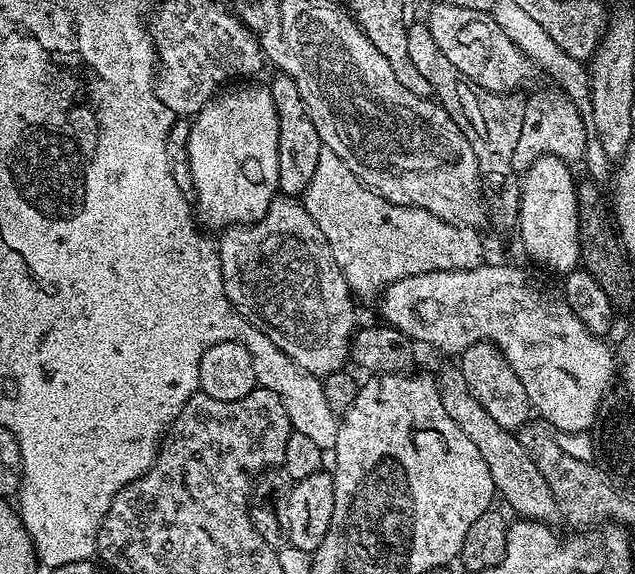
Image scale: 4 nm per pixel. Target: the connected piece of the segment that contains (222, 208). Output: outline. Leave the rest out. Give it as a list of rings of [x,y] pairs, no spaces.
[[[234,84],[215,94],[200,113],[193,115],[190,123],[188,164],[192,168],[196,218],[203,227],[211,226],[215,232],[227,226],[260,221],[274,197],[279,193],[278,169],[276,168],[278,155],[276,104],[272,104],[272,92],[269,85],[246,85],[250,84]]]

